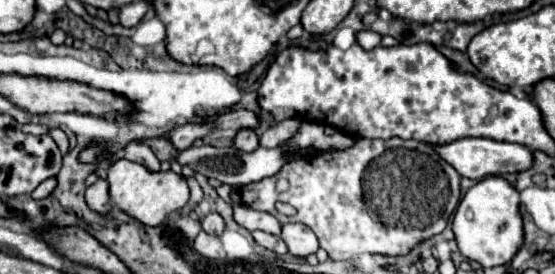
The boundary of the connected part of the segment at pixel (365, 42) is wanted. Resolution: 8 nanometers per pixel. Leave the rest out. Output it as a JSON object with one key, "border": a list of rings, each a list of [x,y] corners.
{"border":[[[363,30],[363,32],[357,32],[357,42],[361,48],[365,50],[373,50],[379,42],[381,42],[381,36],[377,32],[371,32],[371,30]]]}

